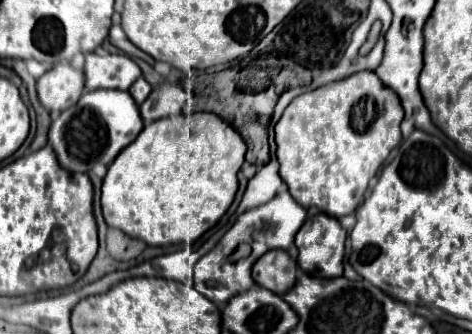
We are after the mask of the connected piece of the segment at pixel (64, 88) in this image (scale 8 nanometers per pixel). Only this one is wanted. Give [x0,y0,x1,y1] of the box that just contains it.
[37,63,85,113]

